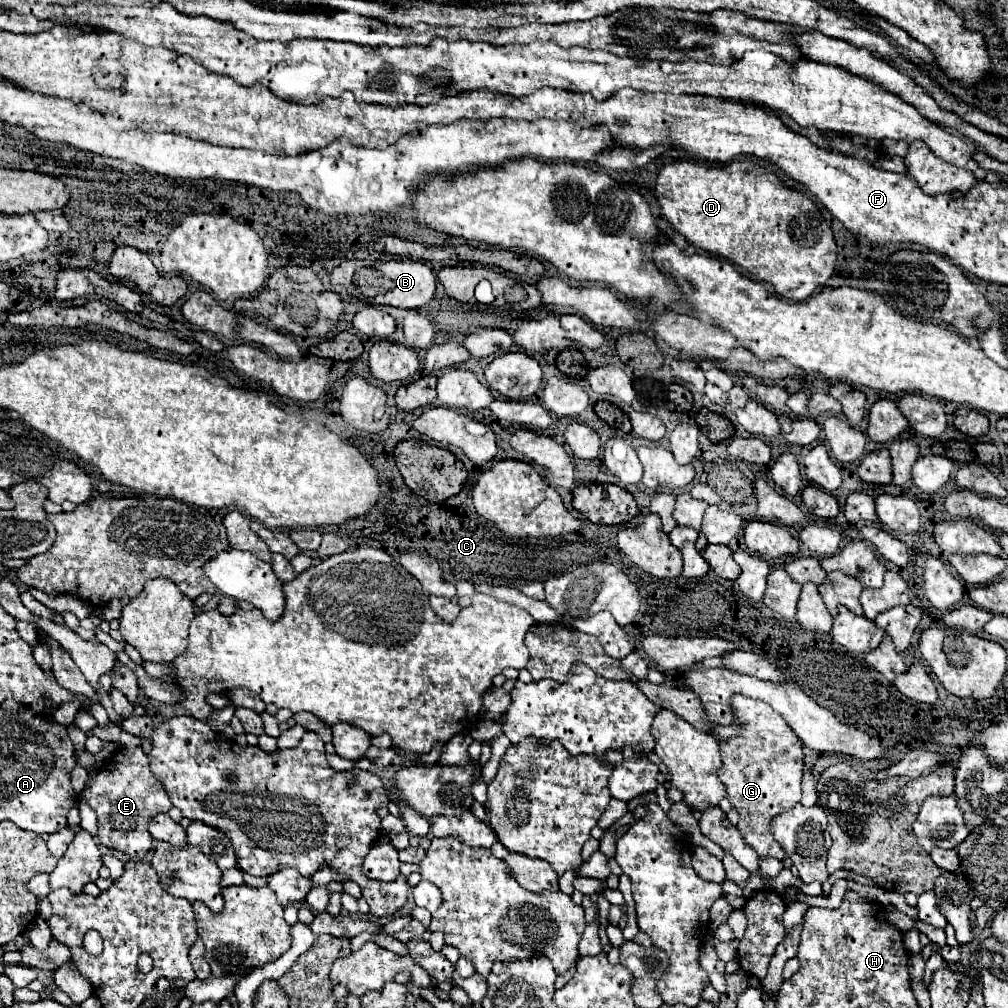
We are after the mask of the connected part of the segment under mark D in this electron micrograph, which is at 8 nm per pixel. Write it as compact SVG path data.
M732 160L728 164L672 162L658 170L656 200L664 218L696 248L718 254L744 268L760 282L768 282L788 300L804 300L818 292L832 276L836 262L836 242L830 224L822 218L816 204L802 192L786 188L778 176L752 160Z

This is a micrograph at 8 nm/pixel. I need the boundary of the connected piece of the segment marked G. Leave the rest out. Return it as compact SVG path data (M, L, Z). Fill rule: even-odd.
M732 696L732 710L736 714L736 726L742 730L724 742L726 748L722 748L722 770L716 774L728 792L726 798L734 808L738 808L738 828L746 844L750 844L760 858L772 856L783 860L787 854L774 840L770 824L780 812L786 812L800 802L804 744L798 740L798 736L794 736L786 720L764 702Z

